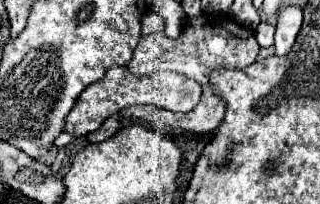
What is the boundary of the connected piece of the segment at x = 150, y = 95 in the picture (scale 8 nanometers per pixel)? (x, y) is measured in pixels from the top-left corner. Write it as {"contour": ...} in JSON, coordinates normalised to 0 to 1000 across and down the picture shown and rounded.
{"contour":[[[341,328],[341,348],[303,397],[284,407],[266,446],[253,446],[253,485],[241,485],[241,525],[216,544],[203,583],[203,642],[228,672],[259,672],[316,623],[316,603],[347,574],[353,554],[372,554],[391,525],[409,515],[491,515],[516,525],[553,554],[597,544],[628,485],[628,417],[566,358],[516,348],[516,358],[478,358],[478,368],[416,368],[397,328]]]}

